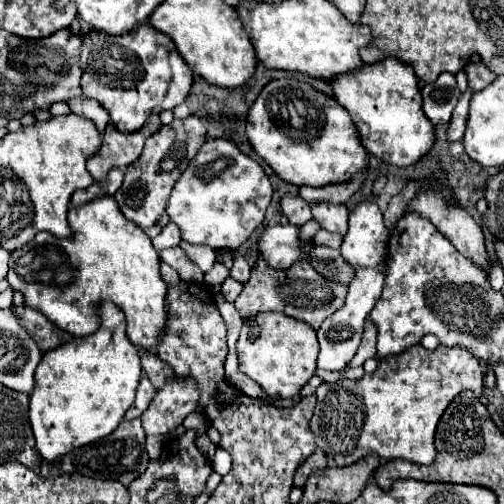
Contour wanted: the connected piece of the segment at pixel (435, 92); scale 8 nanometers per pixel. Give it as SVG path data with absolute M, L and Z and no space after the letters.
M442 73L434 83L426 83L422 87L422 111L434 123L442 125L450 121L450 115L460 99L460 91L456 87L456 79L450 73Z

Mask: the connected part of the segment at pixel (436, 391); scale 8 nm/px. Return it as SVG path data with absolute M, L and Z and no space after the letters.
M438 347L428 355L412 357L412 351L402 355L380 359L378 369L362 379L340 379L336 383L322 383L316 389L316 409L310 419L310 431L316 435L316 445L336 463L350 465L368 453L378 453L382 459L408 459L420 465L430 465L436 457L434 431L446 409L446 405L464 389L476 391L480 397L482 389L482 367L474 355L458 347Z

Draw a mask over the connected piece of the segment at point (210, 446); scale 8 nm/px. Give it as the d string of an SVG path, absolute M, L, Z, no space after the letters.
M204 431L204 433L200 433L198 437L196 437L196 447L208 457L208 459L212 459L214 457L214 451L216 451L216 445L210 441L210 437L208 437L208 433Z

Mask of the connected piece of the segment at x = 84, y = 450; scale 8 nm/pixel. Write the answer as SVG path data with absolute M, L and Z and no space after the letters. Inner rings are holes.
M132 419L132 421L122 421L116 431L112 431L108 437L74 449L62 457L58 457L52 463L46 463L46 459L42 459L40 465L40 473L44 477L50 477L54 473L80 473L80 475L90 475L90 477L98 477L98 479L112 479L112 481L120 481L122 485L130 485L138 475L142 475L146 471L148 465L148 453L144 449L144 431L142 431L142 421L140 419Z

